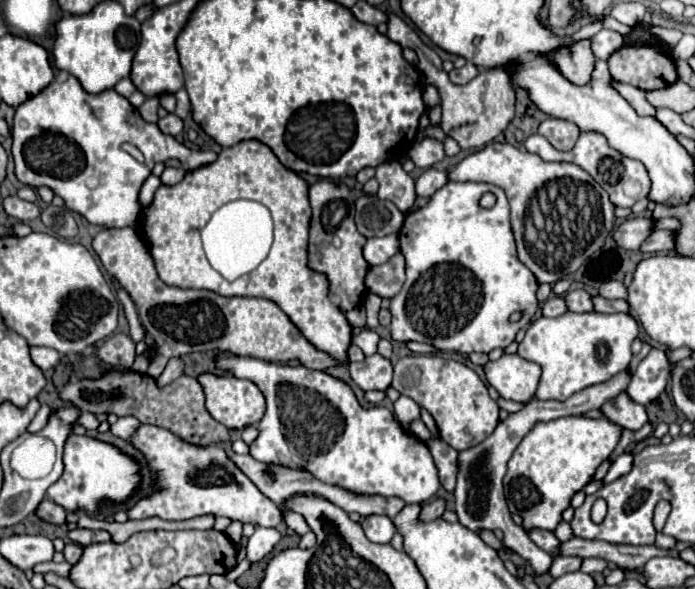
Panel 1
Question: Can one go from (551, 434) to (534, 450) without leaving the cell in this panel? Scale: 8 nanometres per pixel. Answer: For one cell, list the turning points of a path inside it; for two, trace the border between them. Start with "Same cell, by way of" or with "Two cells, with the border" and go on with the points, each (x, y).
Same cell, by way of (546, 444)

